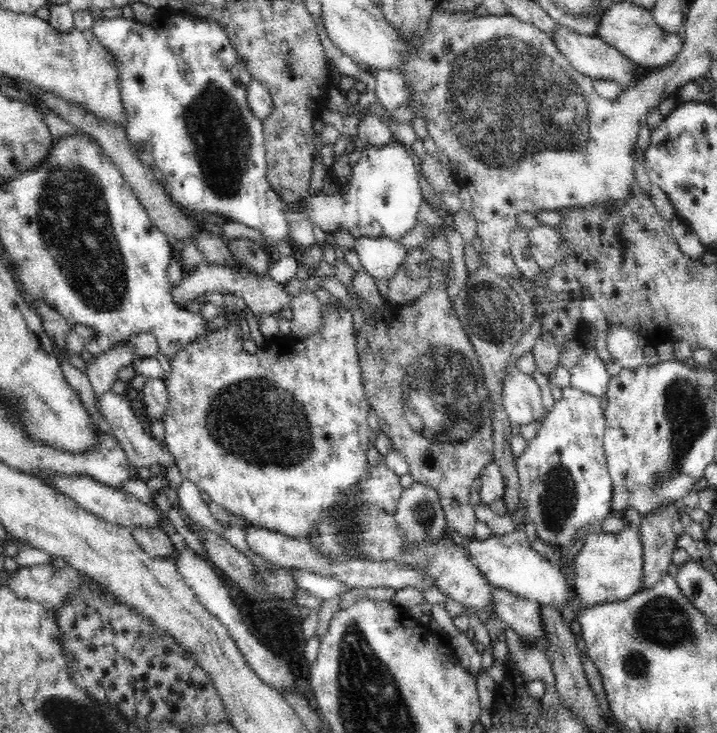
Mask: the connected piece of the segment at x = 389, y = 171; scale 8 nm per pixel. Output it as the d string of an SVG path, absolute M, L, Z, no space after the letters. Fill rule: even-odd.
M395 140L381 149L365 147L362 157L353 166L346 195L332 197L320 192L303 203L311 223L318 223L326 233L344 223L355 240L364 237L400 240L416 227L423 202L416 162L411 151Z

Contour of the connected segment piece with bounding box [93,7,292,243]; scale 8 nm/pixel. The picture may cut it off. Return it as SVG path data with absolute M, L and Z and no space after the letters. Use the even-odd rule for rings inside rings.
M161 7L156 10L150 22L140 22L124 16L94 20L94 32L101 37L101 41L113 52L117 52L124 61L121 68L121 91L124 92L125 108L132 111L133 118L129 120L129 130L126 130L129 141L134 147L139 147L142 151L152 154L153 165L160 168L164 174L162 183L168 187L171 200L178 204L183 211L196 214L216 213L224 218L238 223L246 224L259 233L261 237L266 237L270 241L291 242L289 228L285 221L286 204L280 201L280 197L267 178L267 158L265 157L265 138L263 137L262 123L256 119L254 113L250 111L246 102L246 86L250 82L250 73L242 62L239 62L238 55L234 54L234 47L230 44L230 39L226 32L218 26L218 23L208 18L199 18L192 14L182 13L170 7Z

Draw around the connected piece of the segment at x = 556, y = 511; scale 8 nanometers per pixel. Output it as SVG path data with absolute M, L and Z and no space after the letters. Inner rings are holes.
M572 386L562 388L562 398L554 401L550 411L546 412L546 414L543 416L543 419L540 421L540 426L538 426L536 436L527 442L527 446L522 454L520 454L518 458L515 458L515 470L517 472L519 481L519 495L518 504L515 506L514 512L507 510L502 516L498 516L498 514L494 514L494 512L490 510L490 506L484 506L482 503L474 506L474 511L476 512L478 521L485 522L491 529L492 534L498 536L511 535L516 531L524 531L525 526L532 524L532 526L536 528L537 532L536 540L542 543L542 546L546 547L546 550L550 551L550 554L562 556L561 552L566 552L566 550L570 550L570 548L574 546L574 542L576 542L578 534L580 534L582 530L585 531L586 526L592 526L592 524L601 524L604 522L604 520L606 520L606 518L608 518L608 516L613 516L614 486L612 485L611 476L607 465L607 456L605 455L605 448L603 447L603 440L605 438L606 430L605 415L603 410L600 408L600 403L598 403L598 401L599 400L596 399L596 397L592 397Z

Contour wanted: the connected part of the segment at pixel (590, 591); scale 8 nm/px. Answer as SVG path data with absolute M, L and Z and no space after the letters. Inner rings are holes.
M622 506L624 528L614 533L589 534L584 548L573 559L574 586L585 604L600 604L628 600L646 589L644 584L644 549L640 540L643 514L637 508Z

